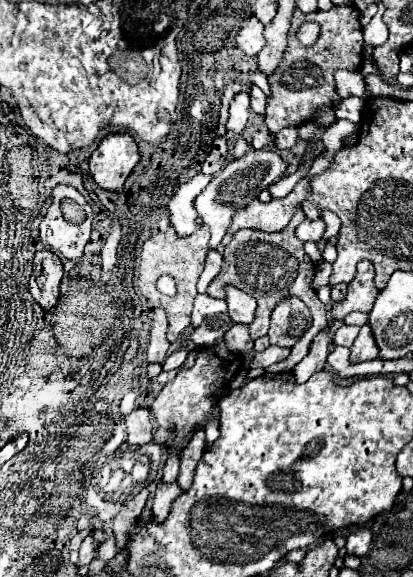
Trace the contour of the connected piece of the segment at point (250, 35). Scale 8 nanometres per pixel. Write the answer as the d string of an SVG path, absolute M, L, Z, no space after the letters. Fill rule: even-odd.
M250 18L248 24L238 32L236 36L236 46L240 50L244 50L248 56L256 56L266 44L264 38L264 24L260 24L260 20Z

